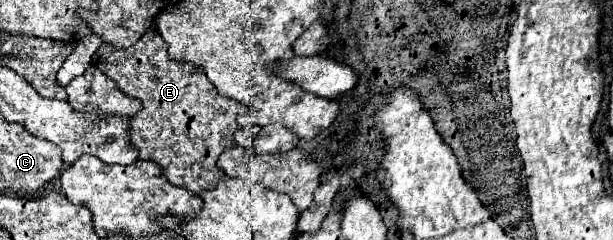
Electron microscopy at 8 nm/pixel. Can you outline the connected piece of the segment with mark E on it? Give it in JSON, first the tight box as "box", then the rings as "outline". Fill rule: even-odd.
{"box":[92,29,246,195],"outline":[[[154,29],[146,31],[128,49],[114,49],[102,43],[98,51],[92,55],[92,65],[100,69],[104,75],[108,75],[122,93],[142,103],[142,111],[130,117],[128,125],[130,145],[140,151],[140,159],[156,163],[160,167],[160,173],[172,185],[186,187],[192,195],[200,195],[218,185],[222,171],[216,167],[216,159],[232,147],[232,133],[238,129],[238,115],[246,111],[242,103],[218,95],[216,87],[204,75],[202,67],[196,67],[192,63],[172,63],[172,59],[168,59],[168,45],[164,43],[164,39],[160,39],[160,35]]]}

